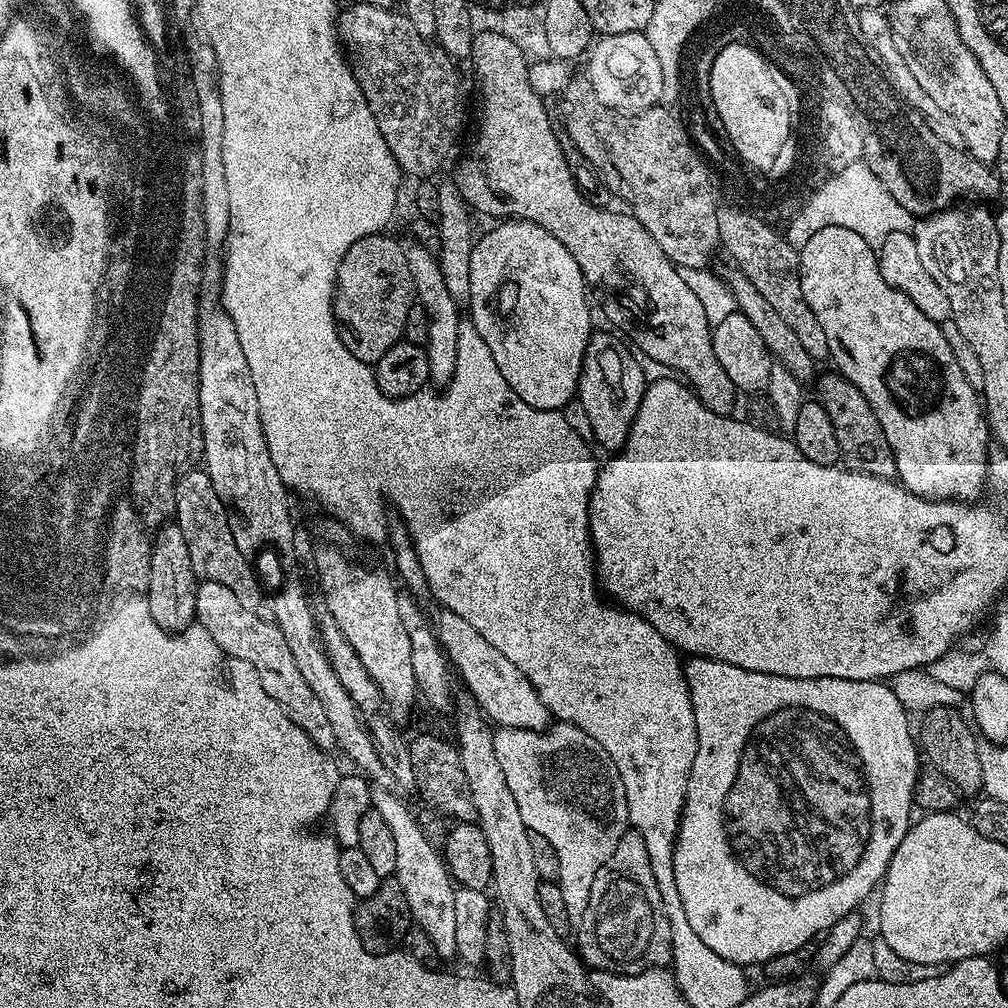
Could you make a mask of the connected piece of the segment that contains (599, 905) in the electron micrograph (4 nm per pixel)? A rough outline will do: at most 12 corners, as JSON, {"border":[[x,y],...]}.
{"border":[[646,842],[594,874],[574,948],[589,969],[673,963]]}

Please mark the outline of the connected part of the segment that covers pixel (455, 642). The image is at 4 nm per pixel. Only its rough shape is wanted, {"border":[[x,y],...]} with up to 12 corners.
{"border":[[466,618],[430,623],[493,725],[543,732],[532,683]]}

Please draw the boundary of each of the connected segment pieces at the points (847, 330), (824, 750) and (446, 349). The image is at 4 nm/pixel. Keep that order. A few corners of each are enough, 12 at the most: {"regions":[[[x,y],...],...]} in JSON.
{"regions":[[[846,226],[802,294],[923,500],[979,501],[988,422],[940,324]],[[691,657],[672,852],[734,964],[888,872],[922,767],[878,680]],[[404,249],[415,303],[426,310],[428,378],[452,381],[462,308],[450,298],[438,256]]]}

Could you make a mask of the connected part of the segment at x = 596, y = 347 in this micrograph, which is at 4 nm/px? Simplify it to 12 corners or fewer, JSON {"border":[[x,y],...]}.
{"border":[[593,331],[578,402],[591,439],[628,441],[646,379],[619,335]]}

